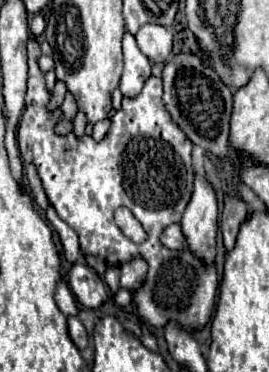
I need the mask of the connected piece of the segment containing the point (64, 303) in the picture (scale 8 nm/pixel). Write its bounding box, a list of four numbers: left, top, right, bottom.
[56,281,78,315]

